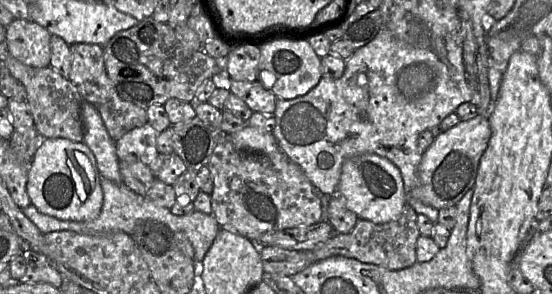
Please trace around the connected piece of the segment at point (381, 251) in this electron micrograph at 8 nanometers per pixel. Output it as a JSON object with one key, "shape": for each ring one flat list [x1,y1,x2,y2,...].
{"shape":[[406,205,400,217,394,221,375,224,368,220,358,219,351,232,334,234,326,243,307,252,310,253,312,263,333,256,343,256,356,259,362,263,382,266,389,270,396,271,408,268,418,262,416,244,421,236,417,226,418,215,414,209]]}

